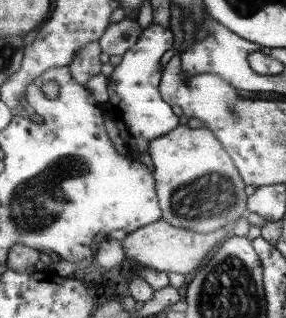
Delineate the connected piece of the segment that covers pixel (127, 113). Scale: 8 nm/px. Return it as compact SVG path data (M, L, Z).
M151 23L143 30L139 40L127 50L123 61L111 75L111 98L108 110L120 130L127 148L148 152L151 140L170 134L179 126L179 118L173 114L169 102L159 94L159 80L162 80L161 56L173 46L173 34L167 28Z

